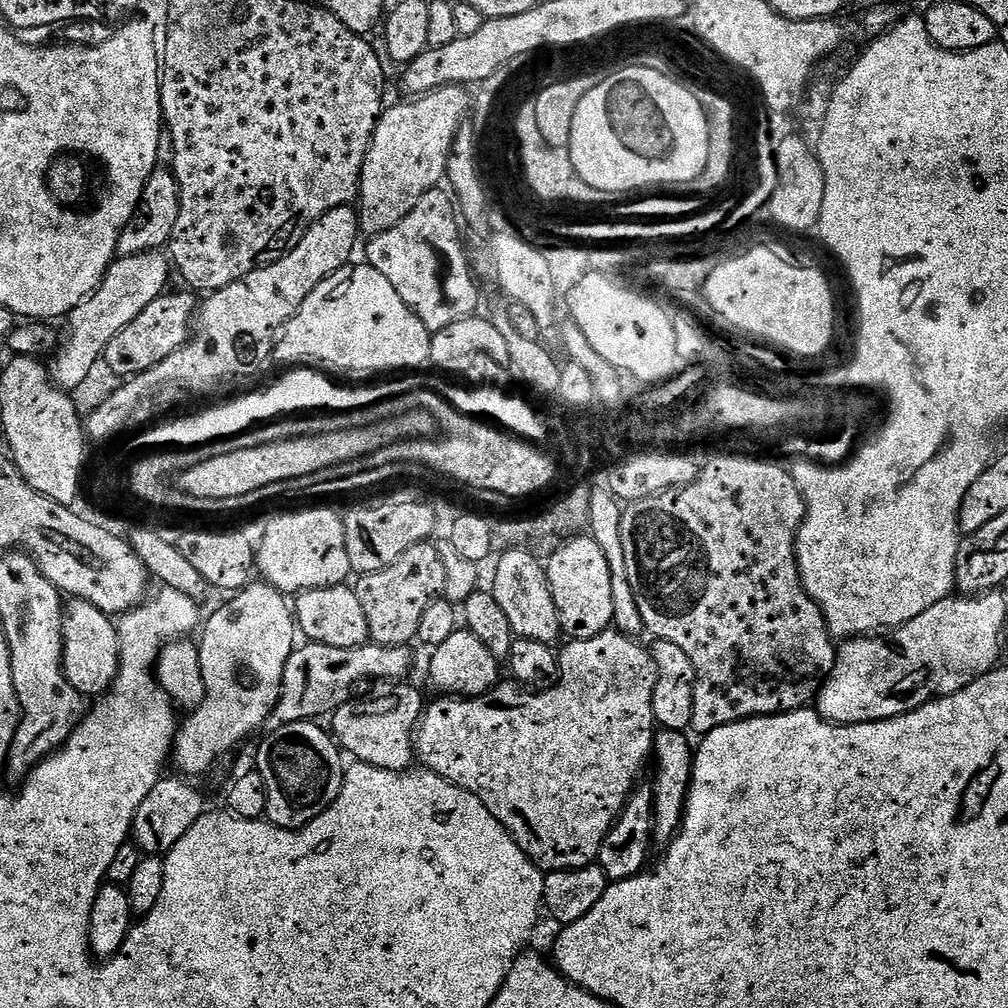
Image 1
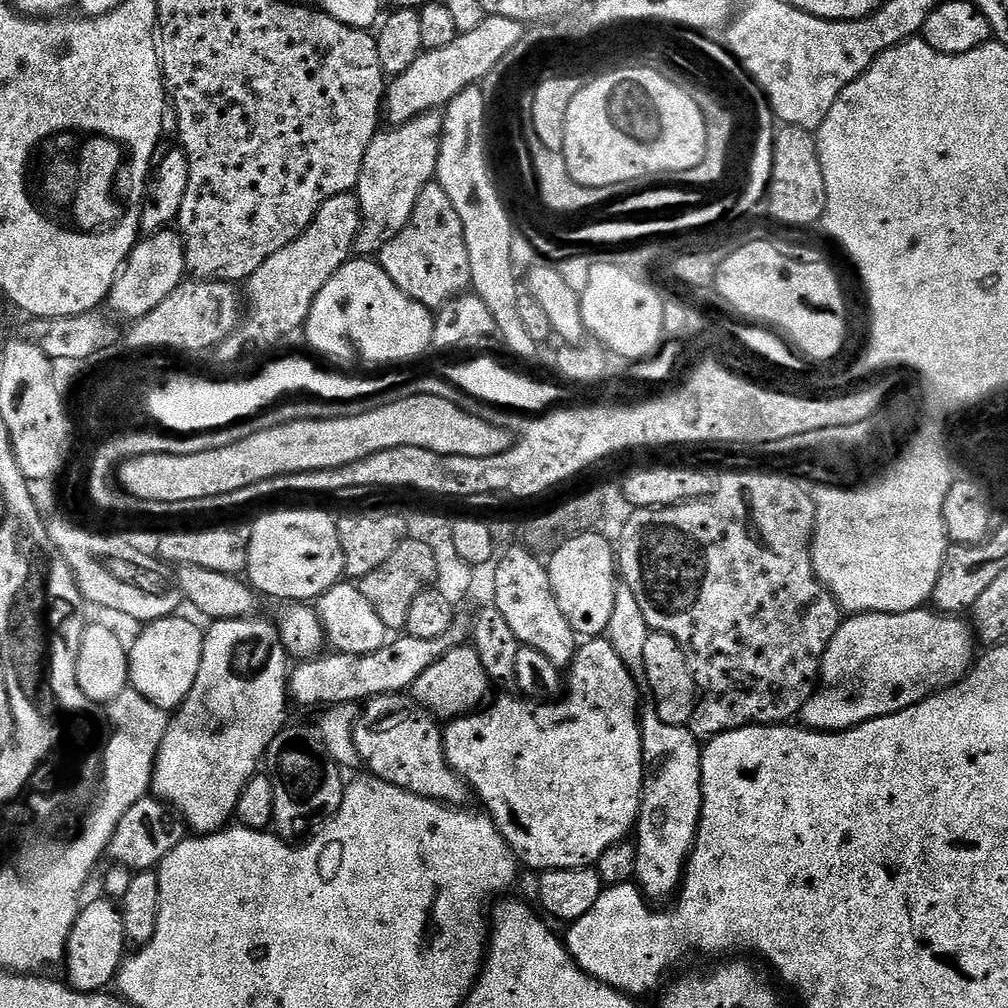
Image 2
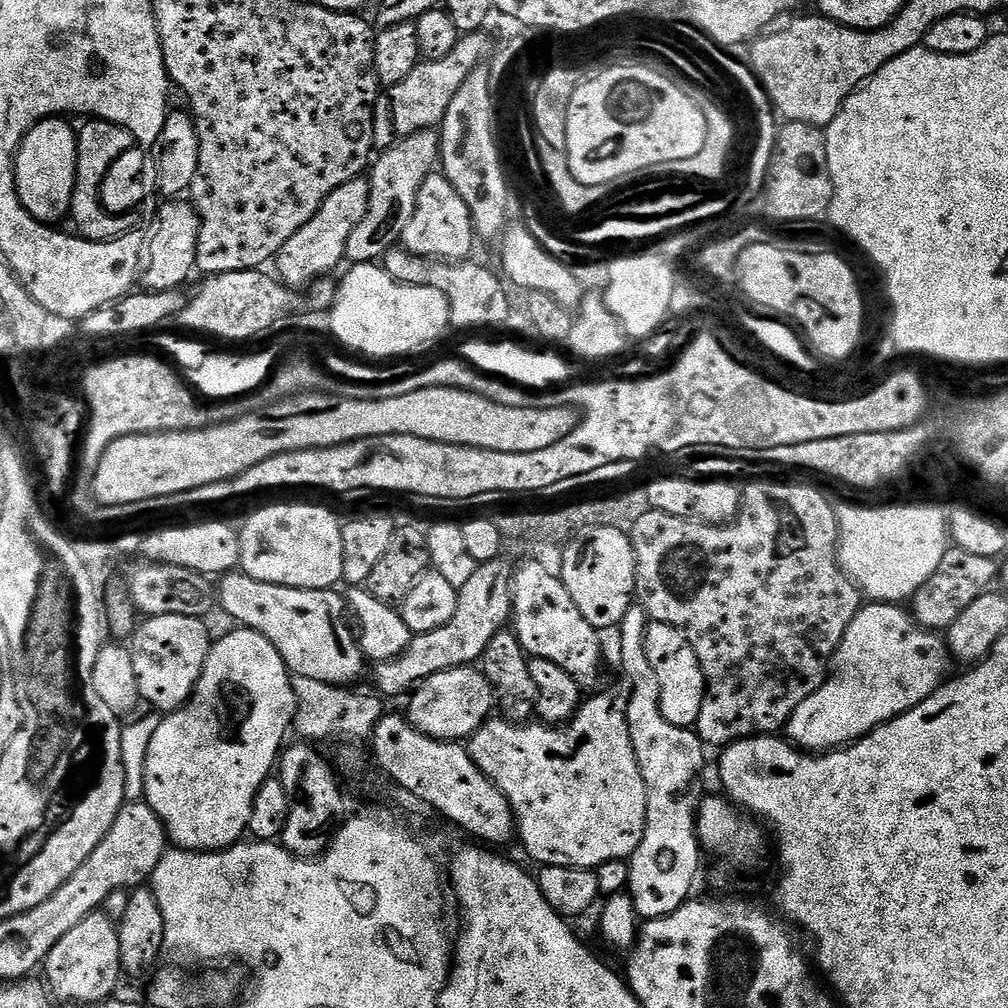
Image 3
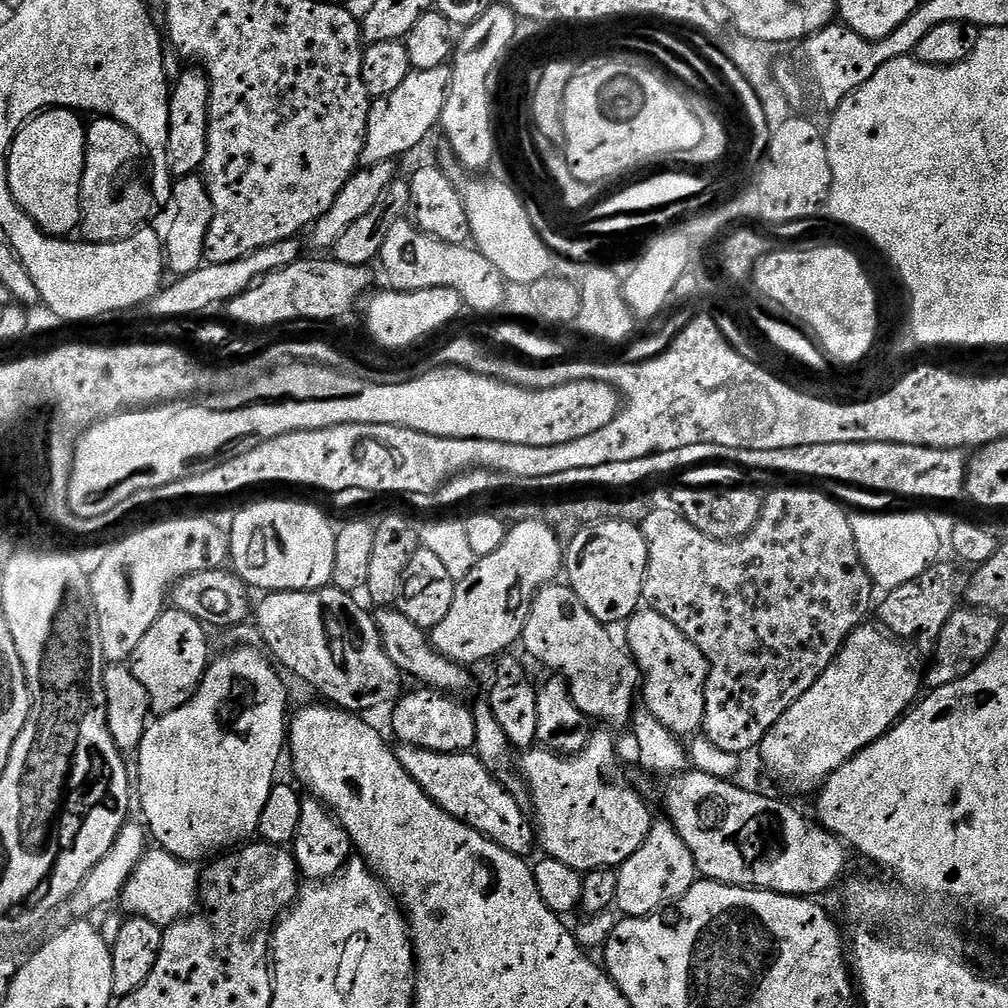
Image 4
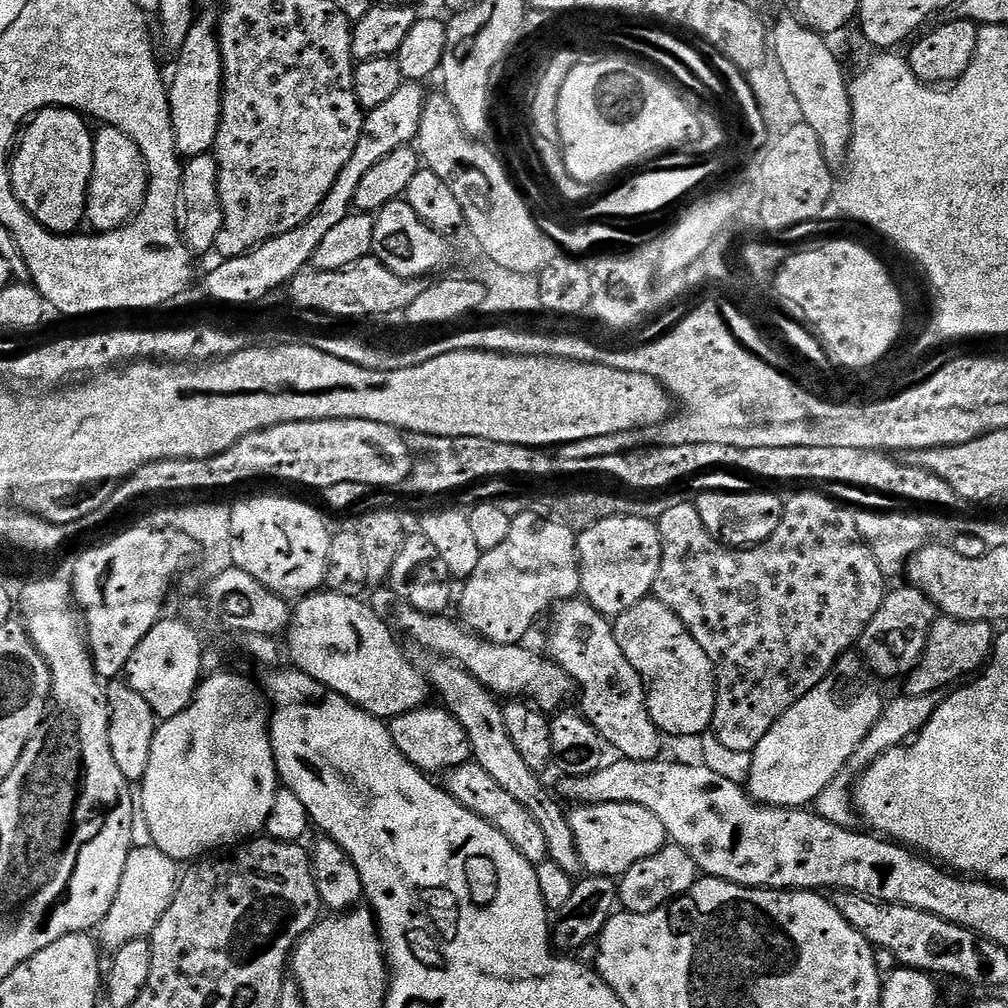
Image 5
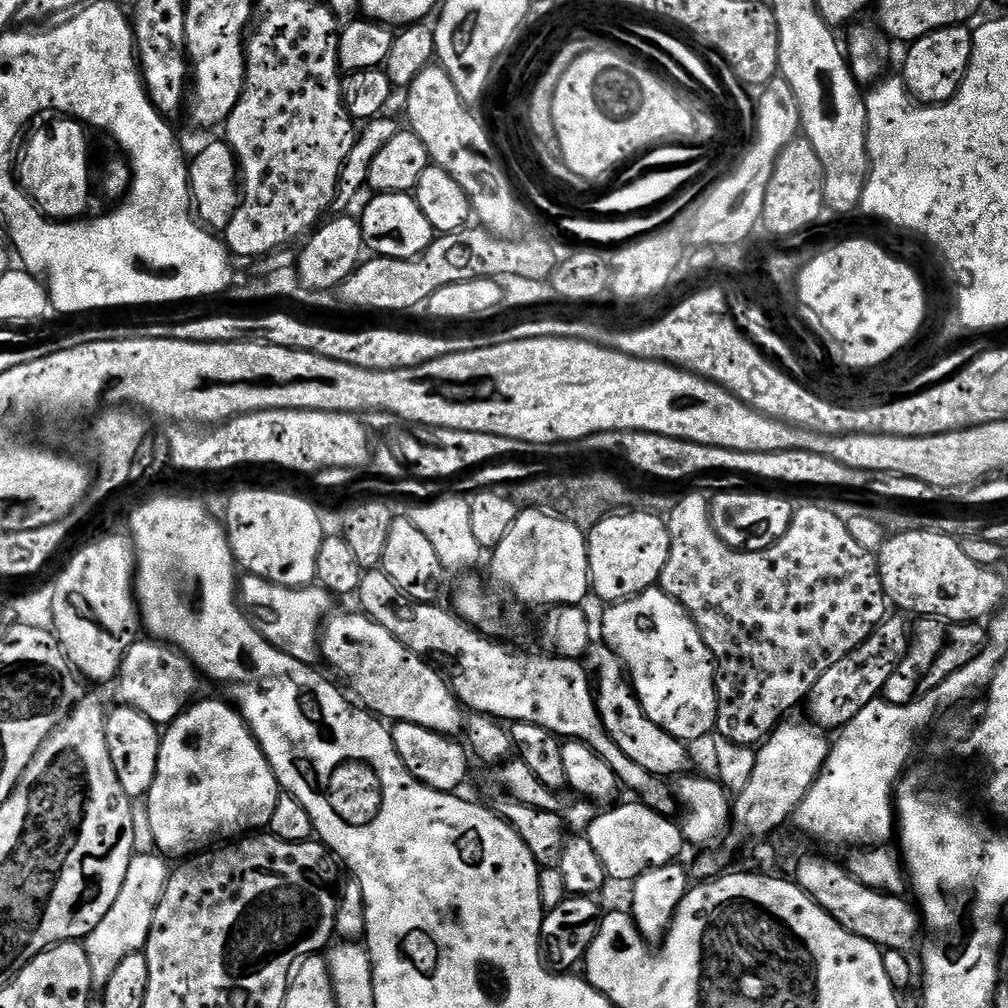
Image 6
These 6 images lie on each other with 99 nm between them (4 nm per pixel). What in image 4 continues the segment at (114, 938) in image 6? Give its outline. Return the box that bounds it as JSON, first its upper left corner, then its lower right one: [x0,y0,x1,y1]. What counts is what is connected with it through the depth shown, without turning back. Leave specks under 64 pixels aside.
[123,850,201,926]

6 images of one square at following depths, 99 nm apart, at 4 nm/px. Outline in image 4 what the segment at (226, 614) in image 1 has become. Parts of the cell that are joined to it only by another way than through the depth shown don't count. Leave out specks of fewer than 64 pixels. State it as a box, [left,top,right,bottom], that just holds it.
[138,646,290,862]

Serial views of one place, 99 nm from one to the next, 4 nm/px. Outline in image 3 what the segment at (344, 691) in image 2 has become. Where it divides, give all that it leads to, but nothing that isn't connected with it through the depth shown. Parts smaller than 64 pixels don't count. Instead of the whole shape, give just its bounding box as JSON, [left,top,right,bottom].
[375,558,513,697]

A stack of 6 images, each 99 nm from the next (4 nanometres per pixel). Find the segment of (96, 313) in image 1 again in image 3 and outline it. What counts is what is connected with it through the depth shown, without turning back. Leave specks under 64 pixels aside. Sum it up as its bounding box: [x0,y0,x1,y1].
[142,198,200,292]

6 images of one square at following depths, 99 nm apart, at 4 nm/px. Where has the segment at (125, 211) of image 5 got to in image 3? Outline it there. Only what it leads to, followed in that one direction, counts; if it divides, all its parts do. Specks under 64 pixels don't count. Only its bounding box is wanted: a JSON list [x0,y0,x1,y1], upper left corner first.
[70,119,138,241]

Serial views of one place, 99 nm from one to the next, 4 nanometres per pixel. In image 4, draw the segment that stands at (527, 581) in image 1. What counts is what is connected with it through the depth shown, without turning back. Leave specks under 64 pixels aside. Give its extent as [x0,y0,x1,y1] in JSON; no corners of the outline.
[522,582,642,729]

